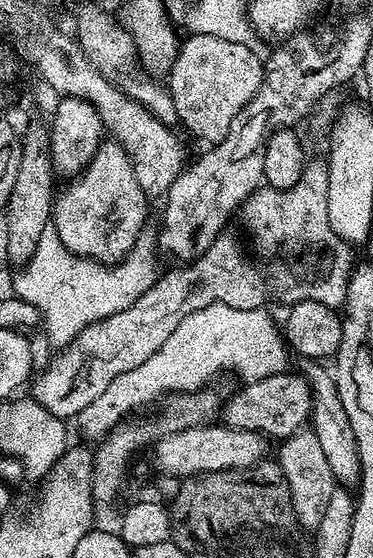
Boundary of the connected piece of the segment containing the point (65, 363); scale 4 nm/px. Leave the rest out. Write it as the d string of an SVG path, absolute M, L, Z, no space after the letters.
M309 161L298 184L285 190L264 184L253 190L239 207L238 217L252 233L252 242L260 253L260 267L248 262L230 233L220 234L191 262L177 265L177 270L165 274L163 271L134 304L82 328L76 339L31 379L31 397L59 418L75 419L118 376L154 356L186 316L215 302L224 302L230 308L259 310L271 294L277 294L288 304L318 300L333 308L343 307L354 265L353 247L330 228L326 216L327 187L327 165Z

